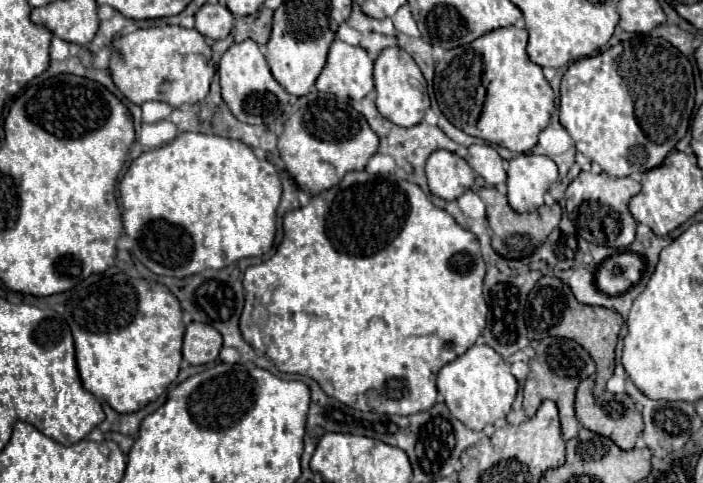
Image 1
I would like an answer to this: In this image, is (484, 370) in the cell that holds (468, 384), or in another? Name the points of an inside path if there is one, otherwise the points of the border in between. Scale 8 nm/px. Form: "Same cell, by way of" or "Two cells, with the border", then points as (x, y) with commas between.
Same cell, by way of (473, 374)

